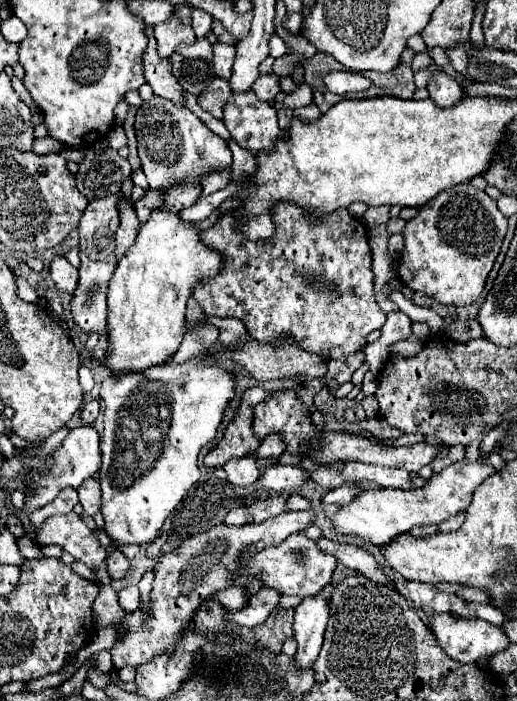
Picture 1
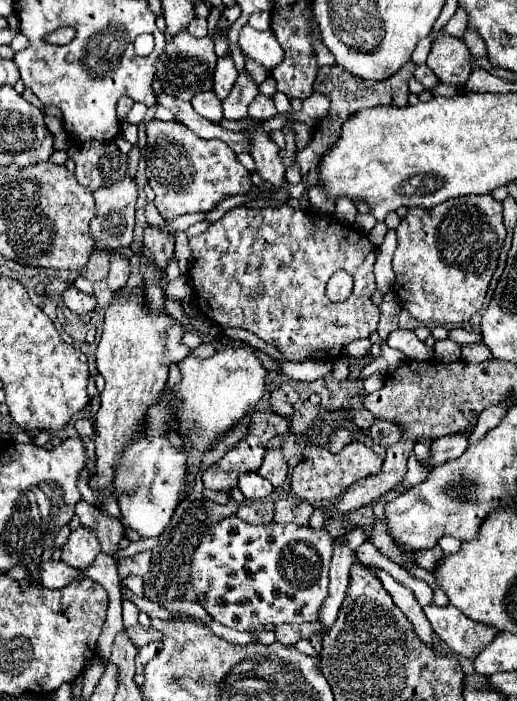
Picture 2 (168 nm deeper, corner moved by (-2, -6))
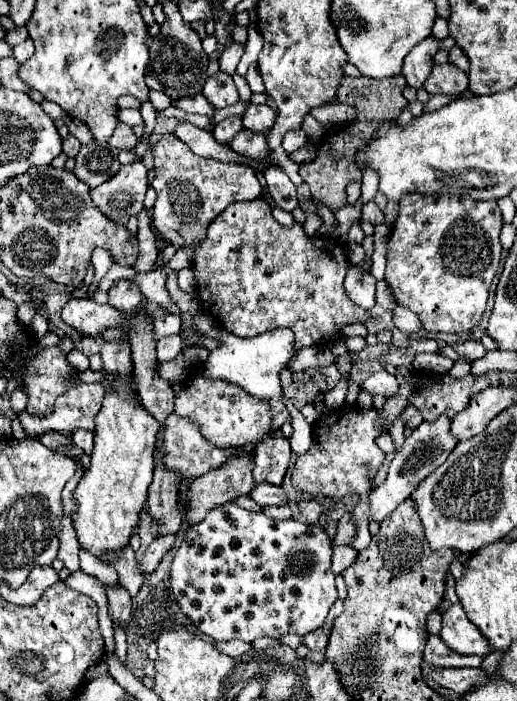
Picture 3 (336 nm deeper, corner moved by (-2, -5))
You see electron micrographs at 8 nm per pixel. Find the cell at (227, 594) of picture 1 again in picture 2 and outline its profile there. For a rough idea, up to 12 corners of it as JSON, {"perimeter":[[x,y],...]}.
{"perimeter":[[140,623],[126,627],[128,639],[138,649],[150,641],[160,641],[156,627],[142,627]]}

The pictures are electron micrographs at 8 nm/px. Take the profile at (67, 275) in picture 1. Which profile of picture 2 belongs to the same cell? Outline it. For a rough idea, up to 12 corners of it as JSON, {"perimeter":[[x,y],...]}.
{"perimeter":[[74,285],[62,293],[64,305],[78,315],[96,307],[96,299]]}

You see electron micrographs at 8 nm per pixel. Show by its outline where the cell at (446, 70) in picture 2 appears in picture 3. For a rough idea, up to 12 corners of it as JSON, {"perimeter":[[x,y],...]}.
{"perimeter":[[452,64],[434,66],[428,94],[464,96],[468,76]]}

